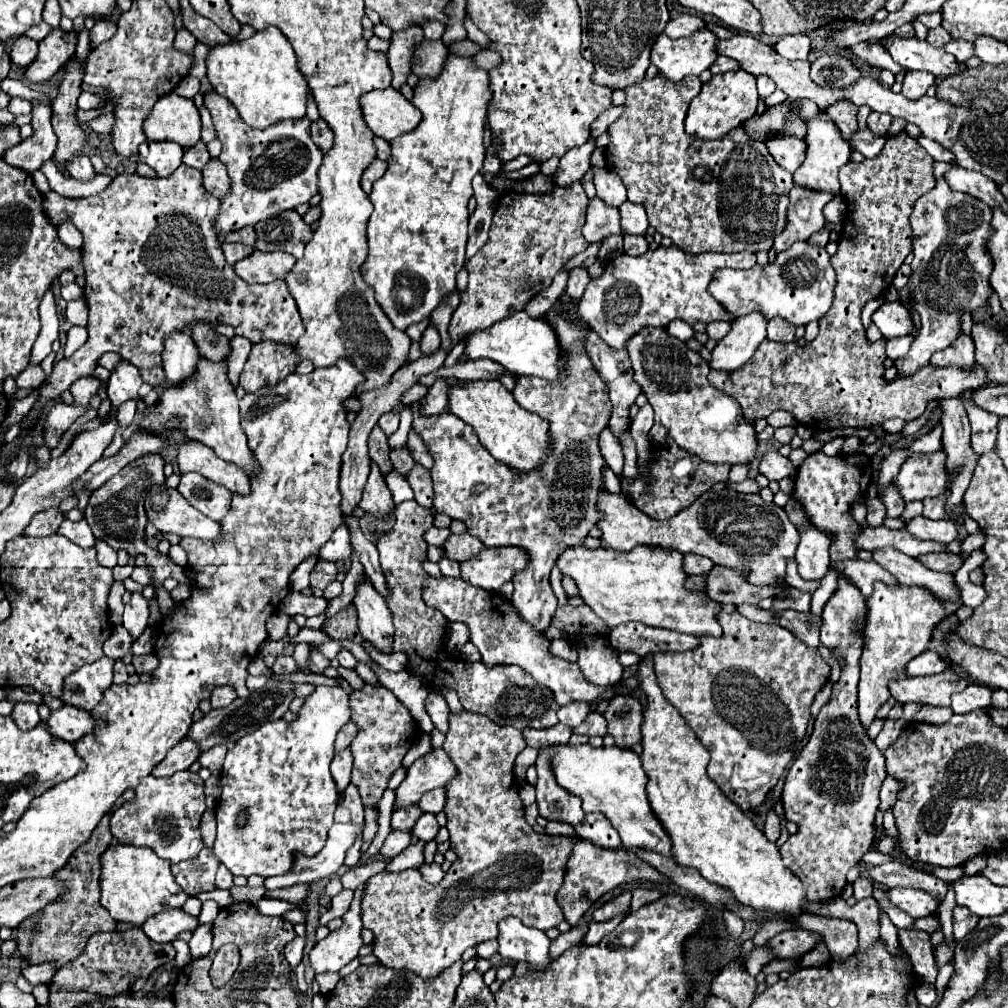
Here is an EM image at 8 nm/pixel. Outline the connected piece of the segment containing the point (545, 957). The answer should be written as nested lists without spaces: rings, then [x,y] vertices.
[[[504,918],[500,922],[498,944],[500,956],[514,962],[526,962],[528,974],[540,974],[552,964],[552,940],[542,930],[524,926],[518,918]]]

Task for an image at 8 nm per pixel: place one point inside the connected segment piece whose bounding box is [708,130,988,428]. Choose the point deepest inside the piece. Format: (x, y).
(837, 380)

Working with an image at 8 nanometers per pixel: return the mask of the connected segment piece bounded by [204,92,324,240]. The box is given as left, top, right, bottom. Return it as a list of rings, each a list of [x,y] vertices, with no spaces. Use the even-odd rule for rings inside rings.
[[[208,92],[204,94],[204,104],[212,114],[218,140],[222,142],[222,154],[218,160],[226,164],[228,176],[232,180],[230,194],[222,200],[220,216],[216,218],[216,232],[222,240],[224,232],[236,228],[254,226],[276,212],[294,210],[296,206],[310,202],[318,194],[318,168],[324,154],[312,142],[310,120],[282,120],[266,130],[250,128],[238,114],[238,110],[222,96]]]

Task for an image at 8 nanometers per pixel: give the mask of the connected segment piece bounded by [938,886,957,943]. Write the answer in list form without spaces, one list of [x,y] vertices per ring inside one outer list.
[[[952,886],[949,887],[944,902],[939,905],[938,913],[941,923],[941,930],[944,934],[944,938],[948,943],[954,940],[953,936],[953,922],[952,922],[952,910],[957,905],[955,899],[955,892]]]

